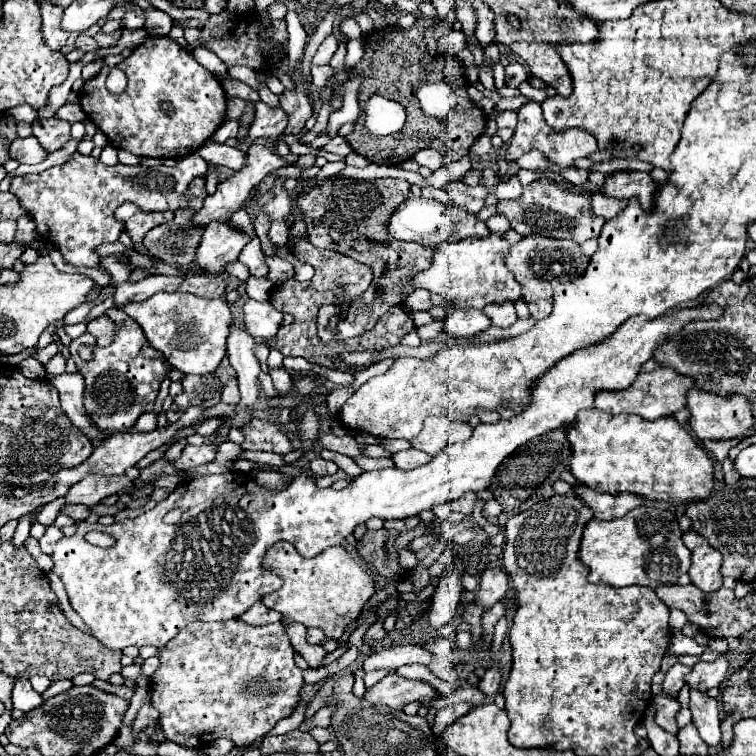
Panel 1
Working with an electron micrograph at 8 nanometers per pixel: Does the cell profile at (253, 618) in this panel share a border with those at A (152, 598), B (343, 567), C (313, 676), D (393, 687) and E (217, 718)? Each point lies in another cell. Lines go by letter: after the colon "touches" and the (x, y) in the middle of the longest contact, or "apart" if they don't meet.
A: touches (248, 609)
B: touches (273, 609)
C: apart
D: apart
E: touches (261, 624)

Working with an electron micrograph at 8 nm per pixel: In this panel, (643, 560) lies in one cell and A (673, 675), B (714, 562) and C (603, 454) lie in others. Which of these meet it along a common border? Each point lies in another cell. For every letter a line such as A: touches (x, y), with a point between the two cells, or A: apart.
A: apart
B: touches (689, 551)
C: touches (658, 501)

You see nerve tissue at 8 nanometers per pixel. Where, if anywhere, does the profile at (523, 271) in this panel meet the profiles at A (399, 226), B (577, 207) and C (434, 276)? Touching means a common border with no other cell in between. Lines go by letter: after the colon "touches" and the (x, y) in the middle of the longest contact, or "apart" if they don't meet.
A: apart
B: touches (552, 237)
C: touches (511, 271)

